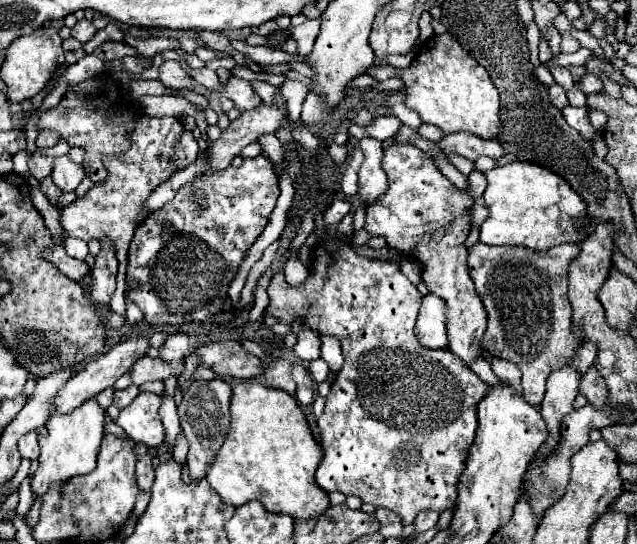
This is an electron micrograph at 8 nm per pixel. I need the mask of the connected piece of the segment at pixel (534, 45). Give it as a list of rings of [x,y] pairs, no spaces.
[[[533,22],[529,27],[527,27],[526,38],[529,44],[530,62],[533,64],[534,67],[537,67],[541,64],[538,59],[540,31],[535,22]]]

